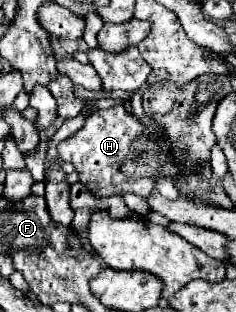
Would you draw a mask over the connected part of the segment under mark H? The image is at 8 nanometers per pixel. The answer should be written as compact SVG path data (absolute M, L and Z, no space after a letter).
M115 106L107 110L93 110L87 122L81 130L77 130L73 136L59 142L57 152L63 162L71 162L75 170L79 172L79 182L85 184L93 196L113 196L121 192L133 192L137 196L149 196L155 188L155 182L151 178L129 178L121 170L121 166L127 160L135 160L143 154L143 150L133 148L133 142L143 136L145 126L133 118L125 106Z

